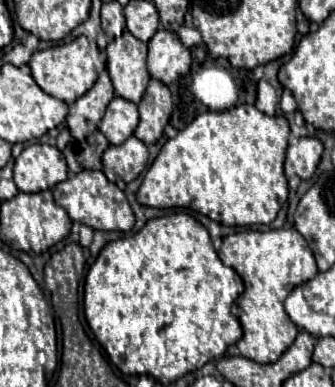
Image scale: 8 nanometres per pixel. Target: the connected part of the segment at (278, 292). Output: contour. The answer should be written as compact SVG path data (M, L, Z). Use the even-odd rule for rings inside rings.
M295 228L269 232L243 230L223 238L219 258L225 266L233 268L245 284L245 292L231 308L243 326L243 338L237 342L241 356L259 364L277 362L299 334L297 326L289 320L283 302L293 288L305 284L317 274L311 248Z

